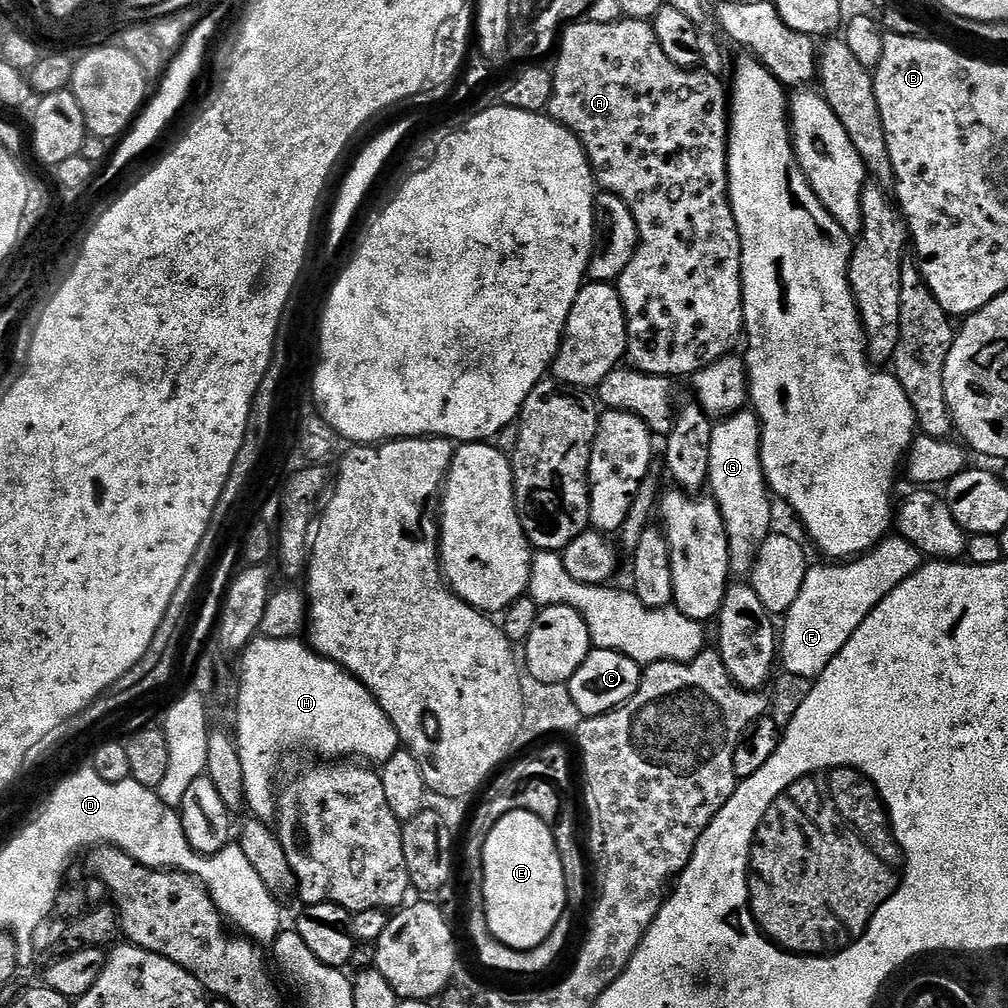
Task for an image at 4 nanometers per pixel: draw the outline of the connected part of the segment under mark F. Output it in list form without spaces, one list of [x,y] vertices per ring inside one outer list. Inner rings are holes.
[[[888,536],[860,557],[843,562],[826,562],[825,565],[811,565],[805,575],[798,598],[794,600],[794,604],[784,616],[786,622],[784,628],[782,624],[780,634],[780,662],[783,671],[811,680],[819,679],[829,662],[841,652],[842,646],[850,640],[854,630],[873,612],[878,602],[906,578],[913,576],[923,563],[923,553],[913,544],[899,536]]]

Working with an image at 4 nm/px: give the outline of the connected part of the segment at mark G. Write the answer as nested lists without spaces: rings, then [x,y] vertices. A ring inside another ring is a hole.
[[[750,410],[721,419],[712,429],[710,442],[710,474],[708,488],[719,506],[727,530],[729,571],[738,578],[747,577],[757,560],[763,542],[773,531],[770,489],[760,464],[760,421]]]

